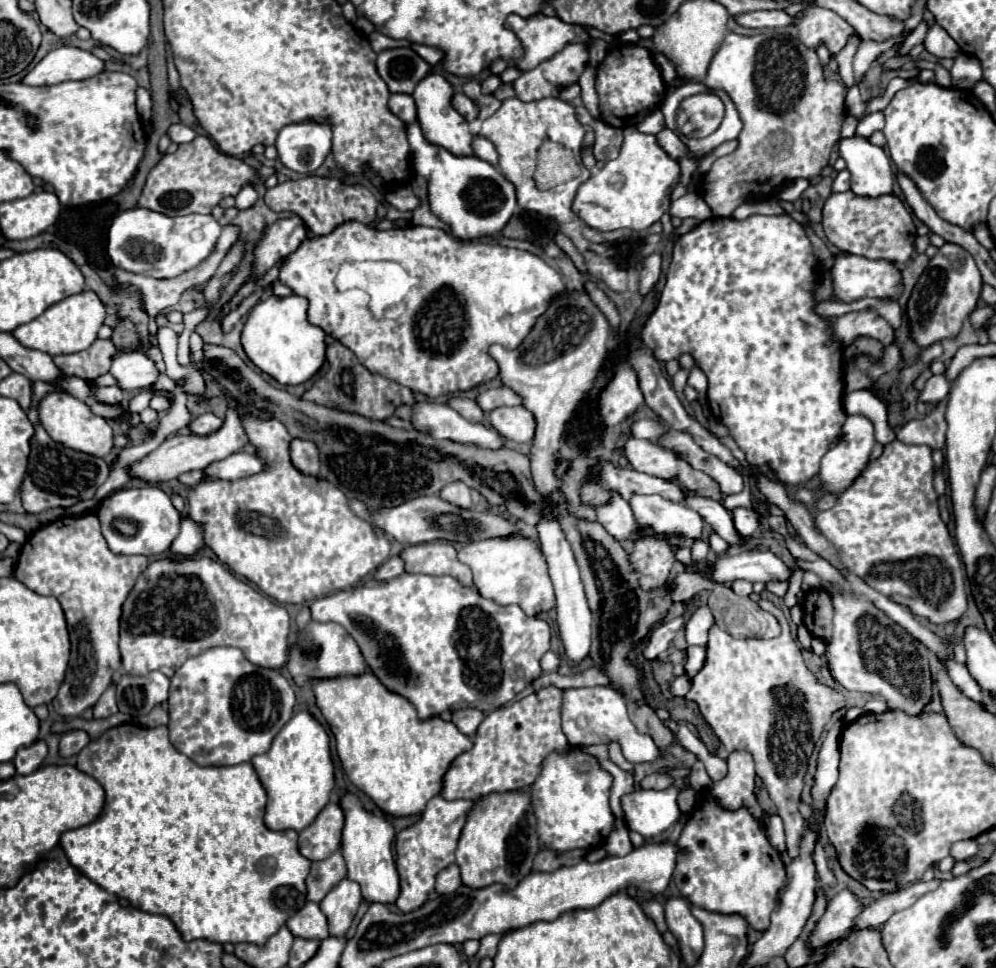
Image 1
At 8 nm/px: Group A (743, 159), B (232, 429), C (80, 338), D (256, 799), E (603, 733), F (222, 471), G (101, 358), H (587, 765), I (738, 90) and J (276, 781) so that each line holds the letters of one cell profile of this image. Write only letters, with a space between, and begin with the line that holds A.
A I
B
C
D
E
F
G
H
J

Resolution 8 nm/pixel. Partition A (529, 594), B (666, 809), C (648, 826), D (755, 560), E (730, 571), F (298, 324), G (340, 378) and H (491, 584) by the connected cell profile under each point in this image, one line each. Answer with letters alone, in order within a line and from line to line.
A H
B C
D E
F
G

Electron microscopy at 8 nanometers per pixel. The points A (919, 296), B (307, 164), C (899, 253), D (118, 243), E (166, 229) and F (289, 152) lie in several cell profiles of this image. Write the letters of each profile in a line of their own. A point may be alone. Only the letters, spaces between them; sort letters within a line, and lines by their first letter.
A
B F
C
D E

